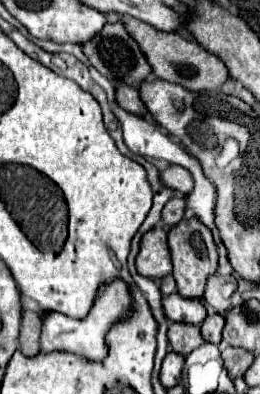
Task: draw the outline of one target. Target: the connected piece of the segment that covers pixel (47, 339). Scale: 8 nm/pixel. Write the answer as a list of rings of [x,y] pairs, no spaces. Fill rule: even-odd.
[[[102,286],[100,292],[98,292],[98,298],[94,302],[94,308],[90,310],[90,314],[84,320],[74,320],[74,318],[68,318],[64,314],[46,314],[44,320],[42,320],[42,338],[40,338],[42,352],[64,350],[64,352],[78,354],[78,356],[82,356],[86,360],[104,360],[106,354],[108,354],[104,338],[106,338],[108,330],[124,314],[128,314],[128,308],[130,308],[130,304],[120,306],[120,302],[116,302],[114,294],[108,294],[108,290],[104,290],[104,286]]]

